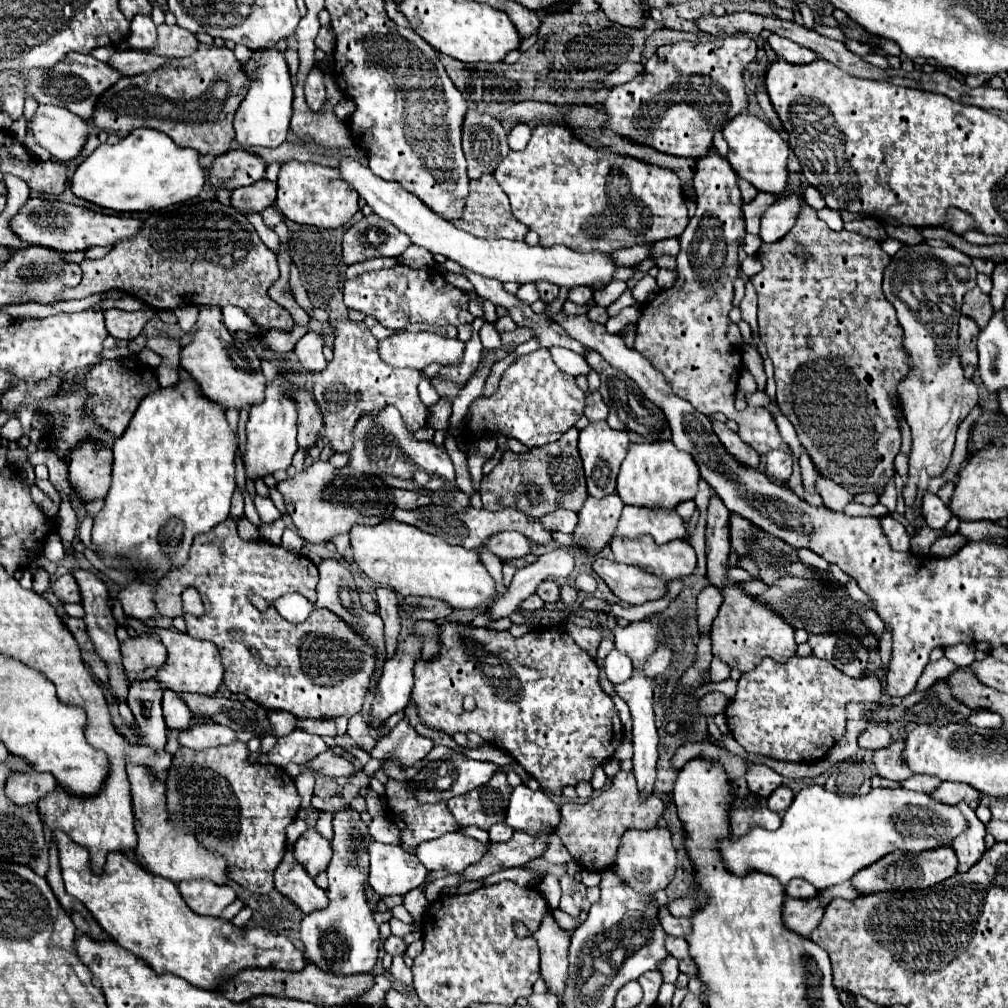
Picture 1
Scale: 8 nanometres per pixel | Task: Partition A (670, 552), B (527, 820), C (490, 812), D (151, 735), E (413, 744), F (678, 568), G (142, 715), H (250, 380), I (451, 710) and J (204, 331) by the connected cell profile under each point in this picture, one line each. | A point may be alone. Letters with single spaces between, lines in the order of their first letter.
A F
B
C
D G
E
H J
I

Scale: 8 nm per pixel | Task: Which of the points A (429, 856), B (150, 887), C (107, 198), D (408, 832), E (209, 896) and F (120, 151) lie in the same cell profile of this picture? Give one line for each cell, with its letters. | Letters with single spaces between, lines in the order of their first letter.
A
B
C F
D
E

